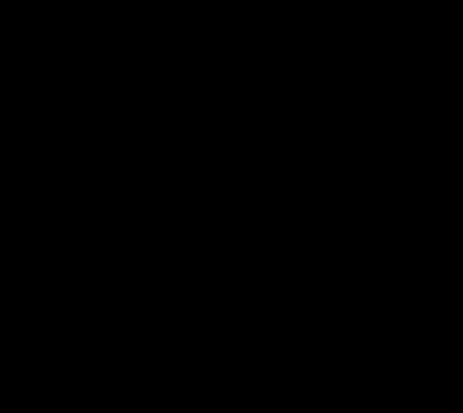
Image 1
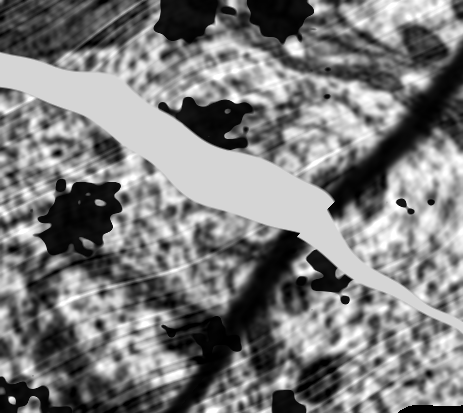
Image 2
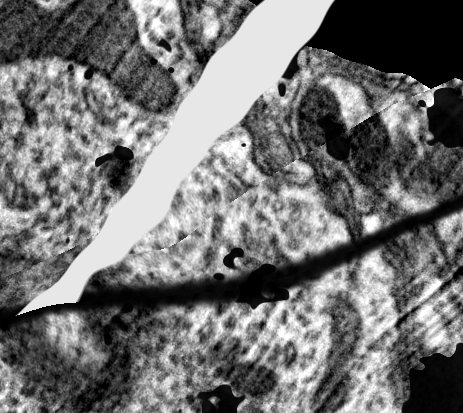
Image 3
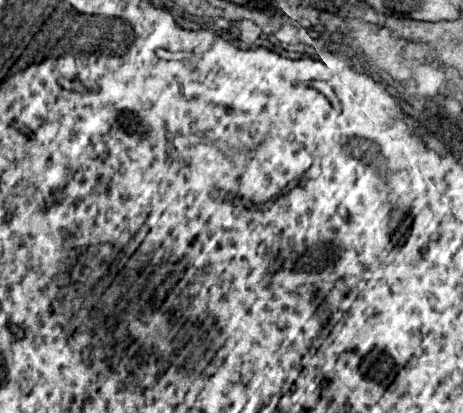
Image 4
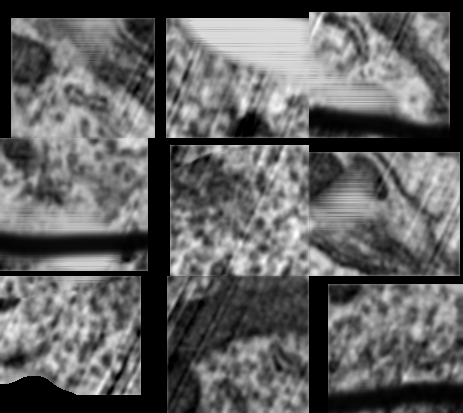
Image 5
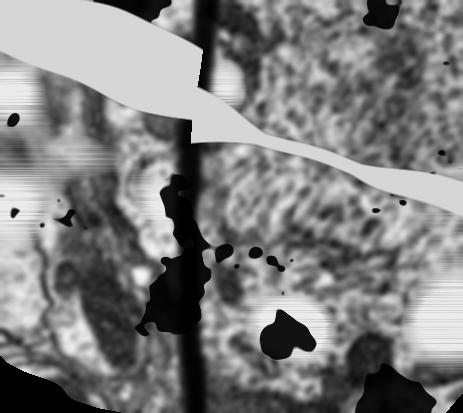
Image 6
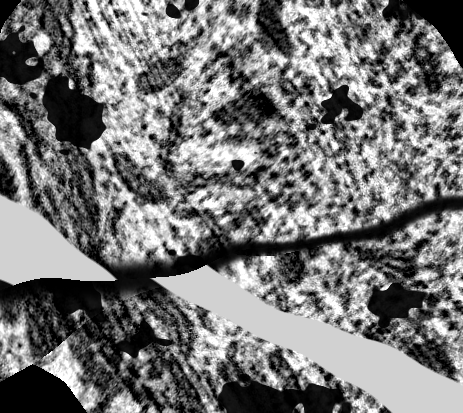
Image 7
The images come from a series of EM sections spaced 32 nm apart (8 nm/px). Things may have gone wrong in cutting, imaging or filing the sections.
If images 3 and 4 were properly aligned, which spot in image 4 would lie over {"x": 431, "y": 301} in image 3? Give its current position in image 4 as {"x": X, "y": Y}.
{"x": 395, "y": 53}

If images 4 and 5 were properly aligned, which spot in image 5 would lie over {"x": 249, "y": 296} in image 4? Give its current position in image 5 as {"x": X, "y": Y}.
{"x": 298, "y": 158}

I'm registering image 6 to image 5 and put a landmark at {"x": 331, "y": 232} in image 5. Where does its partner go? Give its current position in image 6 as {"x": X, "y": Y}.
{"x": 124, "y": 257}

